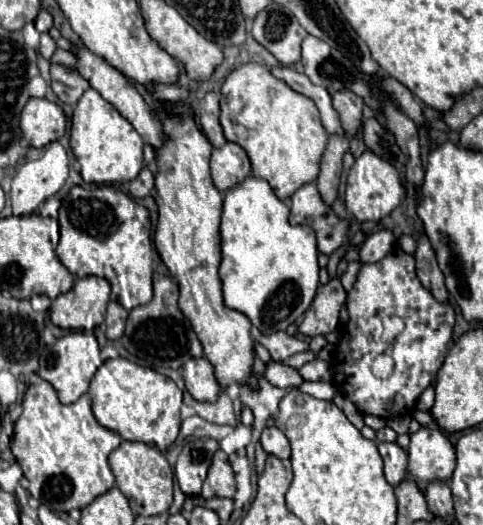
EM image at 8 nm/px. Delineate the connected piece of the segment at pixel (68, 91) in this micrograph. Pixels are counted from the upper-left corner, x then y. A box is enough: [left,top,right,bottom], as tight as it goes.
[51,64,89,106]

